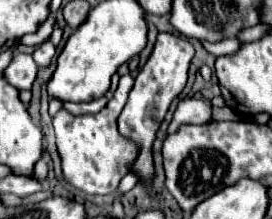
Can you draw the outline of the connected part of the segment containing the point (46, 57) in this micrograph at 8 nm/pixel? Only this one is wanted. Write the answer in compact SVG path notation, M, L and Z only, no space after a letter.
M51 40L43 42L43 44L37 46L35 52L33 52L33 60L37 62L39 68L47 68L47 66L53 62L53 58L55 58L55 46L51 44Z

